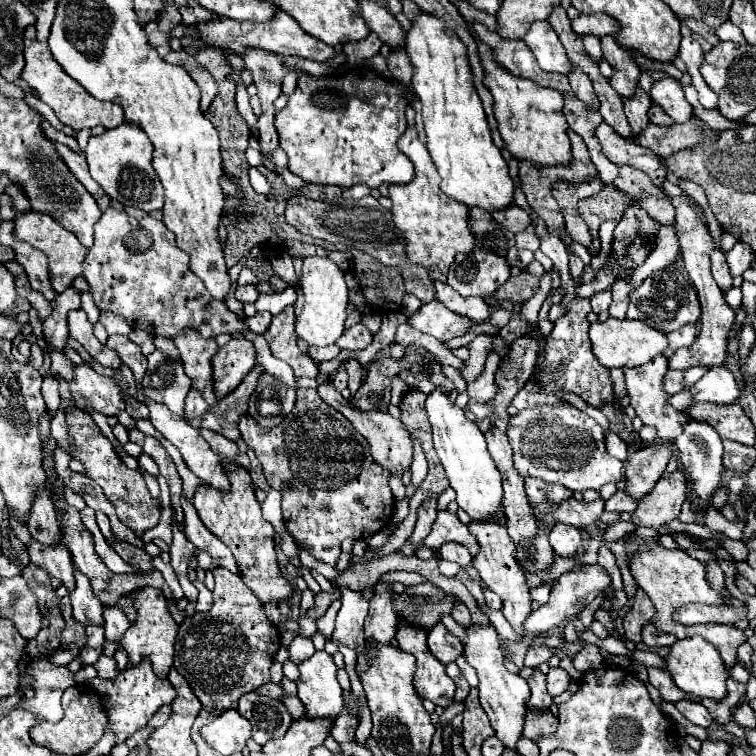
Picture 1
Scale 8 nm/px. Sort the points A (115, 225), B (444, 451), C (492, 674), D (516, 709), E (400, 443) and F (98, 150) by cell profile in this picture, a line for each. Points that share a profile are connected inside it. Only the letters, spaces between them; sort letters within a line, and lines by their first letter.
A
B
C D
E
F

